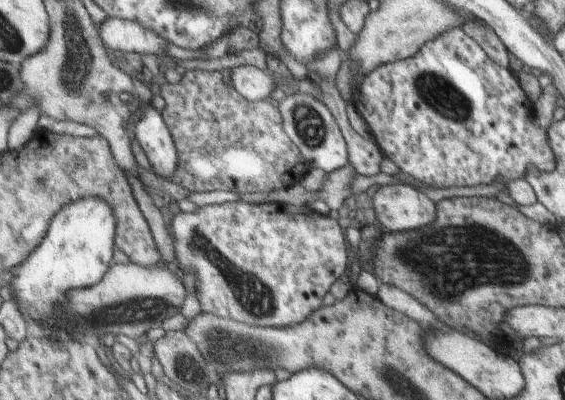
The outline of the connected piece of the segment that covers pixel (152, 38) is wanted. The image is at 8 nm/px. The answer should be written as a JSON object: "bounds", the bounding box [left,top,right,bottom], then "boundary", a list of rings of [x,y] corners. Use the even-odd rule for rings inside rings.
{"bounds":[99,17,169,55],"boundary":[[[109,17],[109,19],[99,27],[99,36],[113,54],[119,55],[125,52],[130,53],[131,51],[138,54],[165,53],[164,49],[166,49],[166,45],[169,43],[163,36],[158,35],[158,32],[147,30],[139,23],[112,17]]]}

